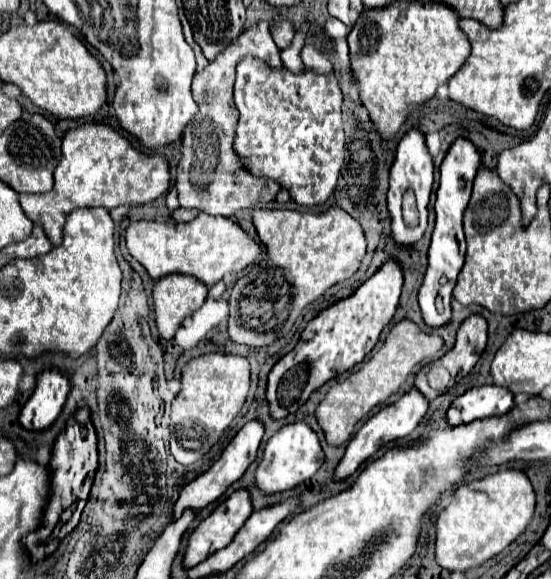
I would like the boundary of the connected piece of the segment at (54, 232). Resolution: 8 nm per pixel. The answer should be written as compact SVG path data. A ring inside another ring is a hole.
M87 122L63 136L63 156L55 168L55 186L45 194L21 194L25 214L47 230L53 246L63 240L67 214L81 206L115 208L121 204L145 204L165 194L171 186L169 162L163 154L145 154L109 124Z

